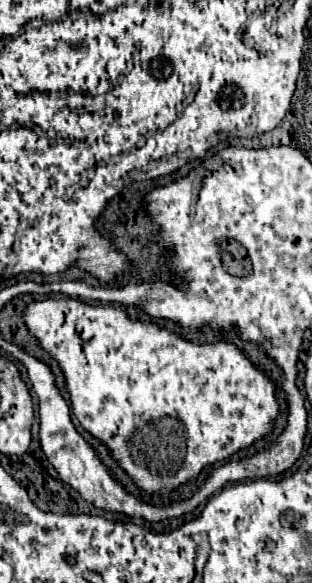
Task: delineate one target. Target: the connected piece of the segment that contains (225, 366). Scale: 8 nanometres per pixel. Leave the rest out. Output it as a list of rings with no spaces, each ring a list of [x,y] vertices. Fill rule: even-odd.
[[[57,297],[57,299],[45,299],[45,301],[33,301],[27,305],[25,309],[25,323],[29,327],[29,331],[37,337],[37,341],[41,343],[43,349],[47,349],[59,363],[63,375],[65,375],[65,385],[67,391],[71,395],[71,403],[73,403],[73,413],[77,415],[79,423],[101,443],[105,443],[113,457],[121,463],[121,467],[133,477],[133,481],[137,483],[137,487],[141,491],[153,493],[153,491],[173,491],[183,483],[193,481],[203,467],[227,459],[233,453],[237,453],[241,447],[249,447],[253,441],[265,437],[271,433],[273,429],[273,419],[279,413],[277,407],[277,399],[275,399],[275,387],[271,383],[271,379],[257,367],[253,365],[233,343],[227,341],[219,341],[219,343],[191,343],[187,339],[181,339],[165,329],[155,327],[153,323],[143,323],[143,321],[131,321],[127,317],[127,313],[119,307],[111,307],[111,305],[89,305],[71,297]]]

